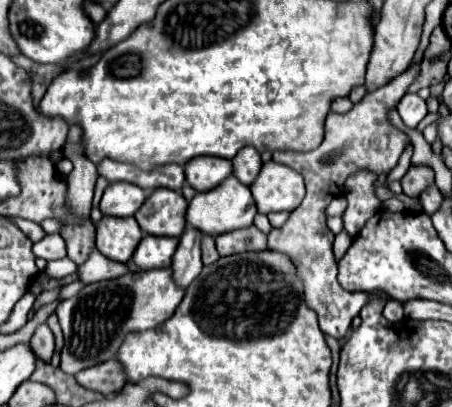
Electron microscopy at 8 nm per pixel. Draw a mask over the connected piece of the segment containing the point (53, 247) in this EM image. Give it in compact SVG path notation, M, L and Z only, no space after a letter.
M50 234L50 236L44 236L40 242L36 242L32 252L44 260L58 260L66 256L66 244L60 234Z

